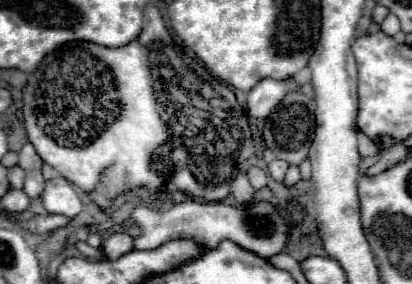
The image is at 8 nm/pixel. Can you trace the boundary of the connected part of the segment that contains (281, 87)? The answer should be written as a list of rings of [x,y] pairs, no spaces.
[[[265,78],[253,90],[247,92],[247,106],[253,118],[267,118],[269,112],[283,100],[287,92],[299,90],[299,82],[295,78],[275,80]]]

